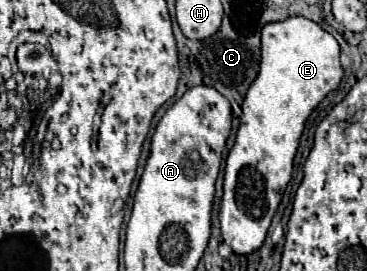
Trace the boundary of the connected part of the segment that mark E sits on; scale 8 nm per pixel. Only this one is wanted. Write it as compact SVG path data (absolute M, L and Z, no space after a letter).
M294 16L282 22L266 24L262 28L260 72L244 98L238 136L226 158L226 168L224 168L224 196L220 206L220 224L222 224L224 242L230 244L236 254L252 254L264 244L272 216L282 200L286 184L290 182L292 162L306 120L312 114L312 110L326 98L326 94L336 90L342 82L344 70L340 66L338 56L340 56L340 46L336 38L308 18Z

